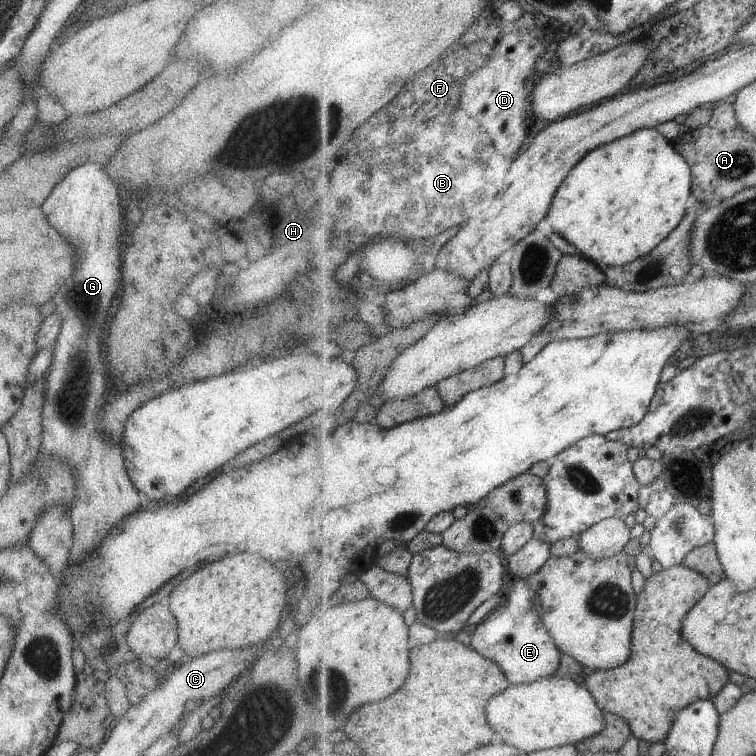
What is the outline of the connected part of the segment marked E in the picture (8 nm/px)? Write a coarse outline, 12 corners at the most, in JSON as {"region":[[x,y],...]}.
{"region":[[515,581],[471,644],[513,685],[556,674],[538,594]]}

